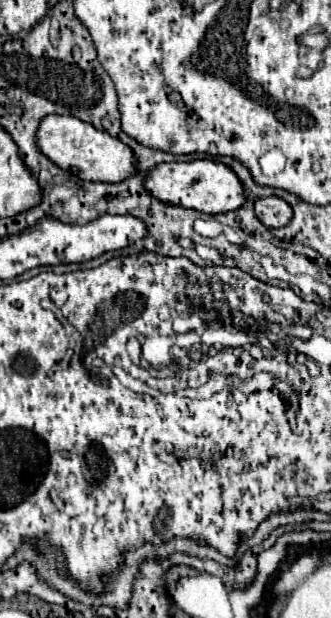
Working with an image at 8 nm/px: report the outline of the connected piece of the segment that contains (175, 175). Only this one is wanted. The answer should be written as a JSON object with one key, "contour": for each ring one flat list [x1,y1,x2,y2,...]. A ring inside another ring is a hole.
{"contour":[[212,160,158,164,144,176,144,190,148,190,148,194,152,194,156,200,192,208,204,214,222,214,240,208,246,200,246,194,244,188,238,188,238,184,236,174,228,166]]}

